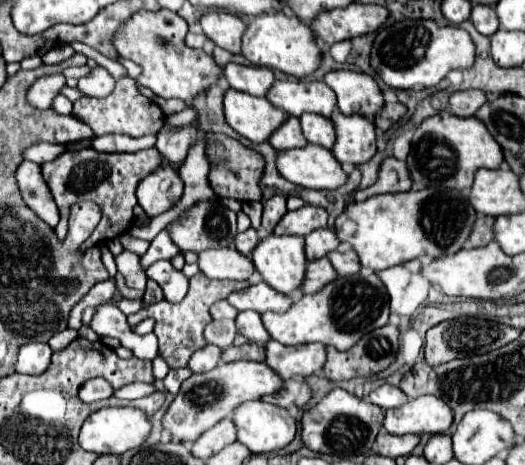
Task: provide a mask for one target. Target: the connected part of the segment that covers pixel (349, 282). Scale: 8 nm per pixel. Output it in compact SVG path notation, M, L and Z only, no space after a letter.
M347 276L337 278L327 284L319 294L305 294L297 300L285 314L265 312L263 324L269 336L281 344L307 344L321 342L325 346L335 346L337 350L349 350L361 336L385 326L389 320L389 294L383 282L371 276Z

